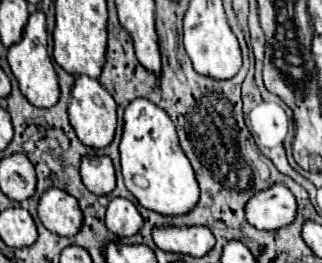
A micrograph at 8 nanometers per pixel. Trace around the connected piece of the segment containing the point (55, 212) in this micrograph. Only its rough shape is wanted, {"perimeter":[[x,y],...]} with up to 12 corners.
{"perimeter":[[50,188],[38,204],[42,224],[58,236],[82,228],[74,196]]}

